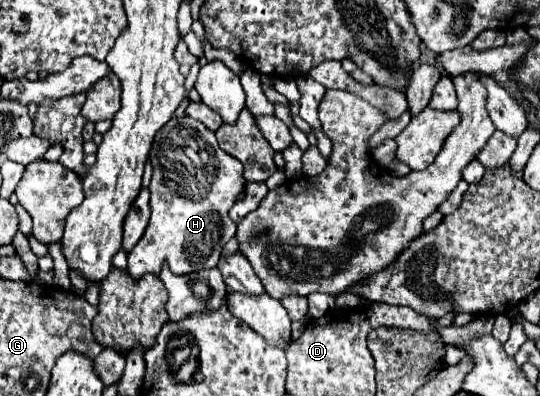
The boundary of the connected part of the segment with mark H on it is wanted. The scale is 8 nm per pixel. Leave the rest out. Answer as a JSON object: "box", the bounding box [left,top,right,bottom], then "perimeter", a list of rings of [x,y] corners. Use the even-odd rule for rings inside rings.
{"box":[128,118,244,278],"perimeter":[[[172,118],[164,124],[152,144],[150,162],[154,168],[150,190],[150,208],[152,216],[148,228],[140,242],[128,254],[128,272],[132,278],[142,274],[160,272],[160,264],[166,260],[174,274],[190,274],[202,268],[216,268],[224,244],[236,234],[236,224],[230,220],[228,210],[244,192],[244,170],[238,158],[232,158],[218,146],[218,140],[212,130],[208,130],[200,120],[194,118]]]}

